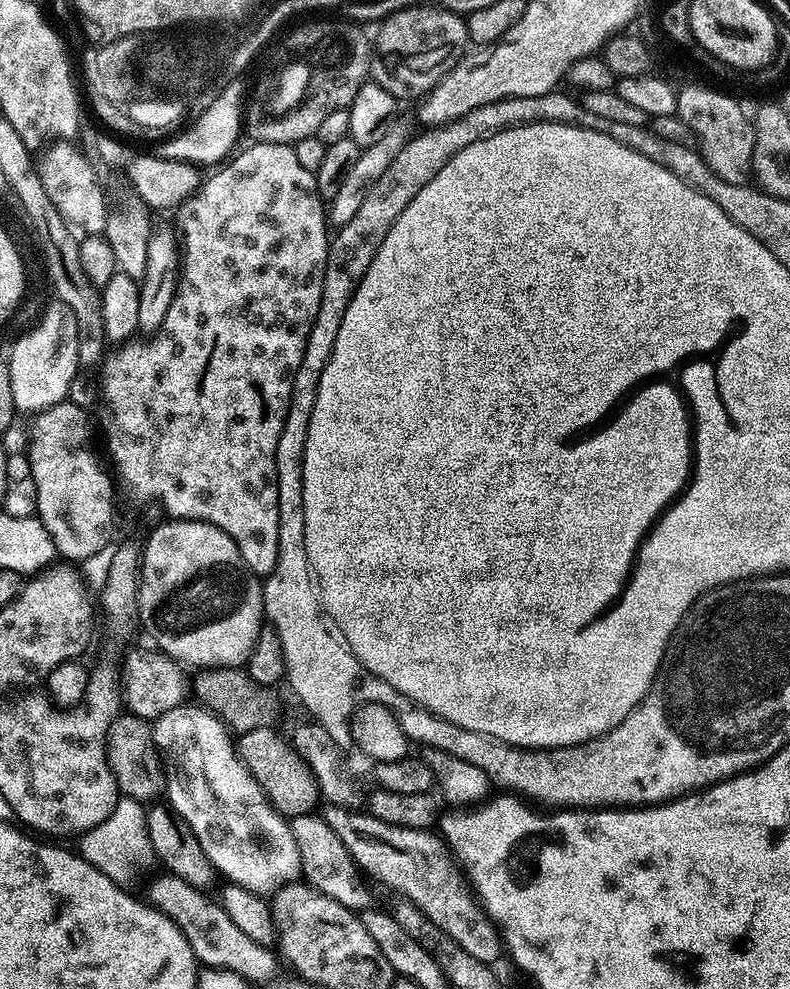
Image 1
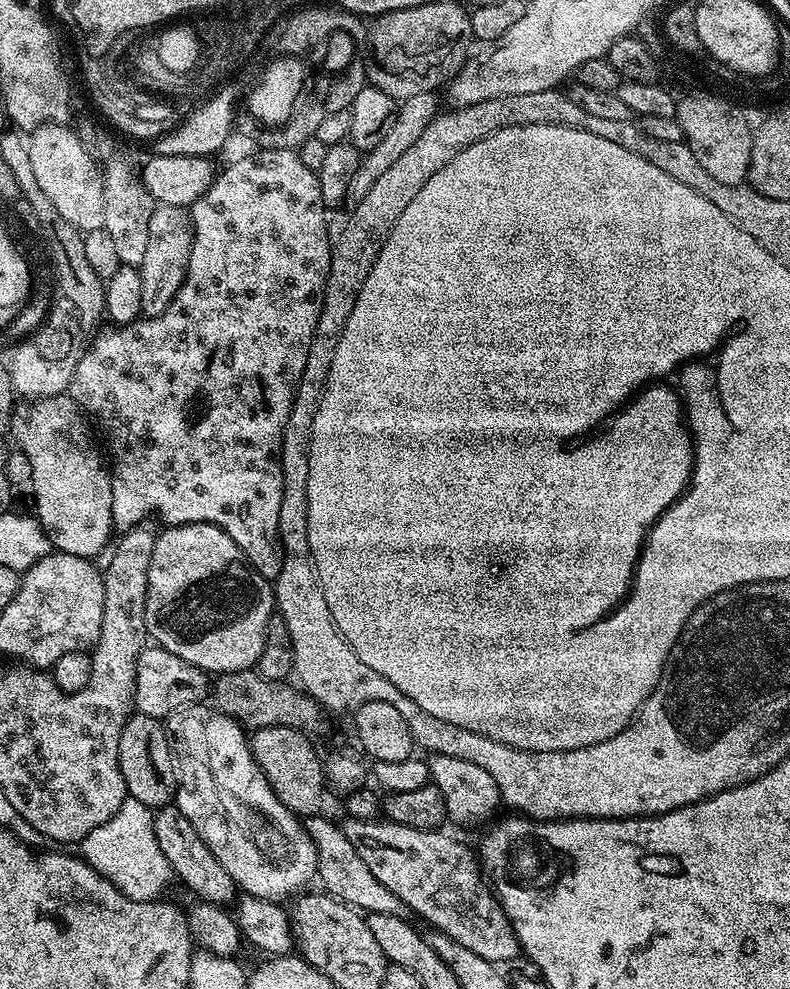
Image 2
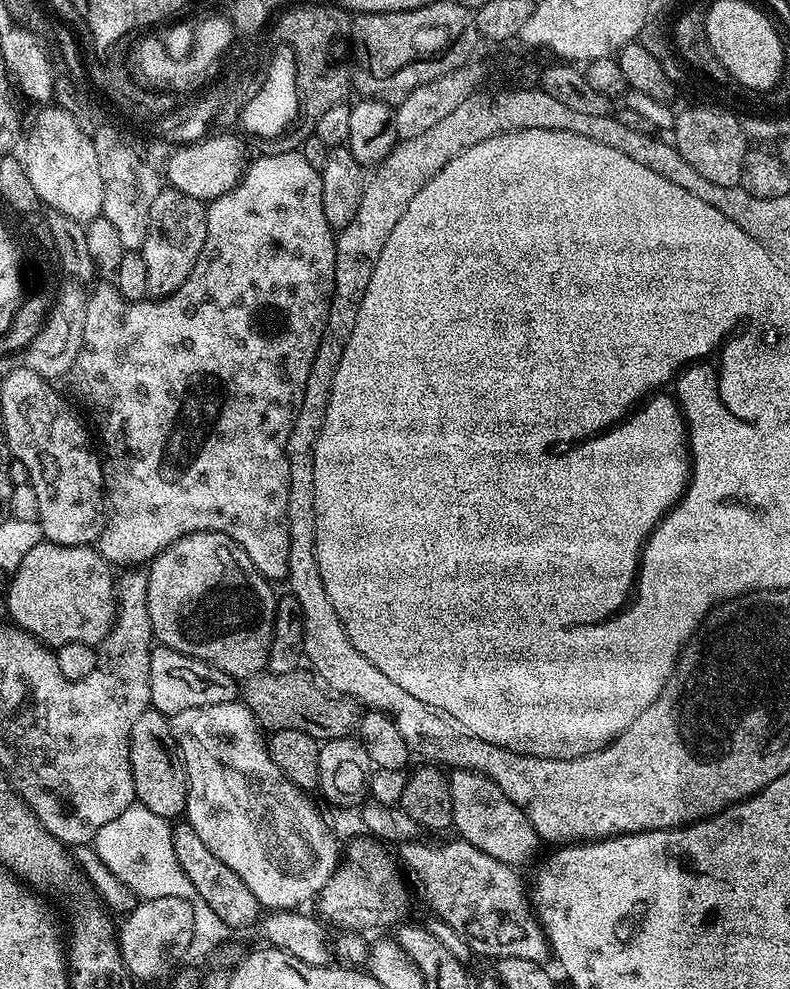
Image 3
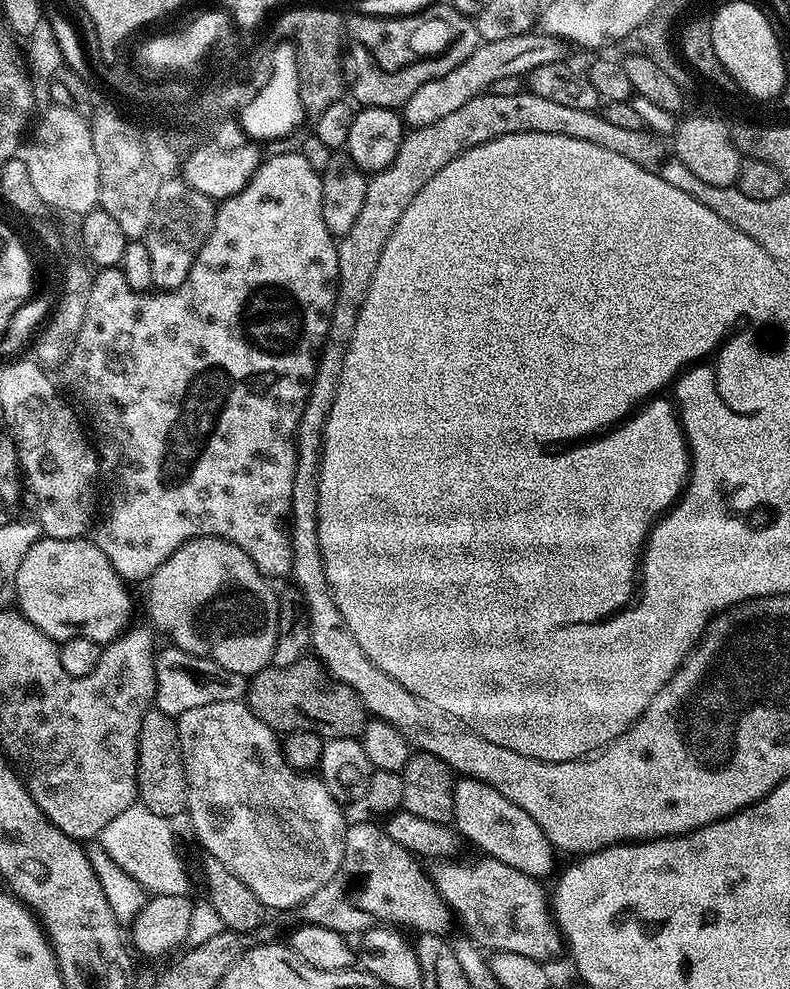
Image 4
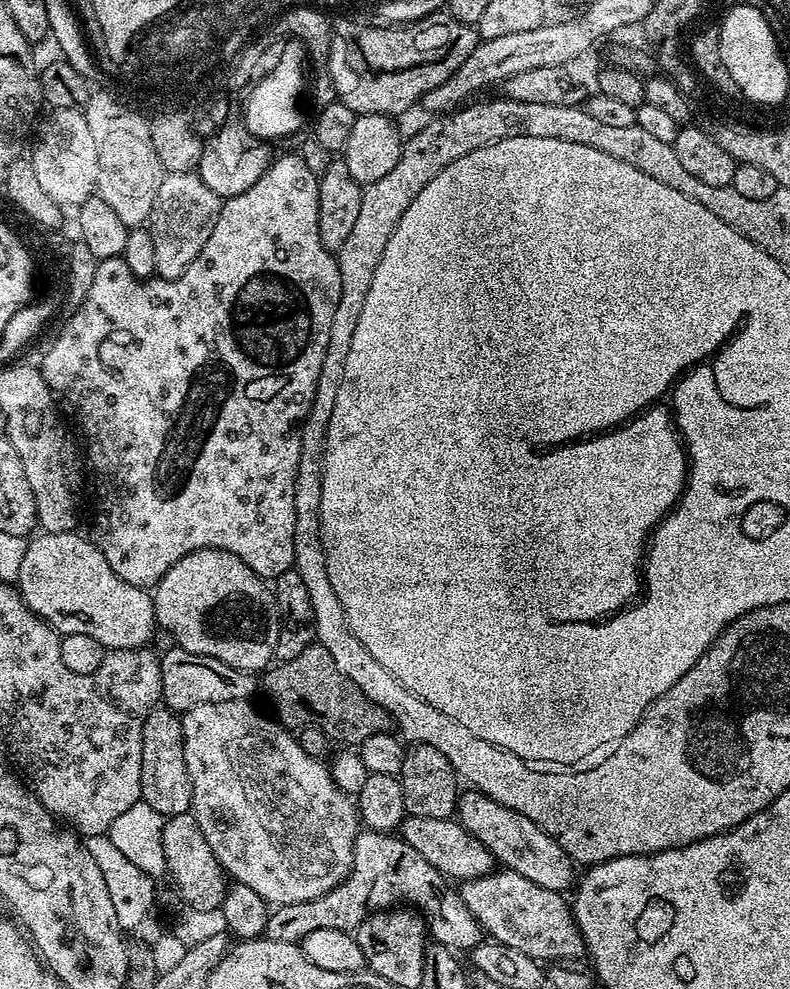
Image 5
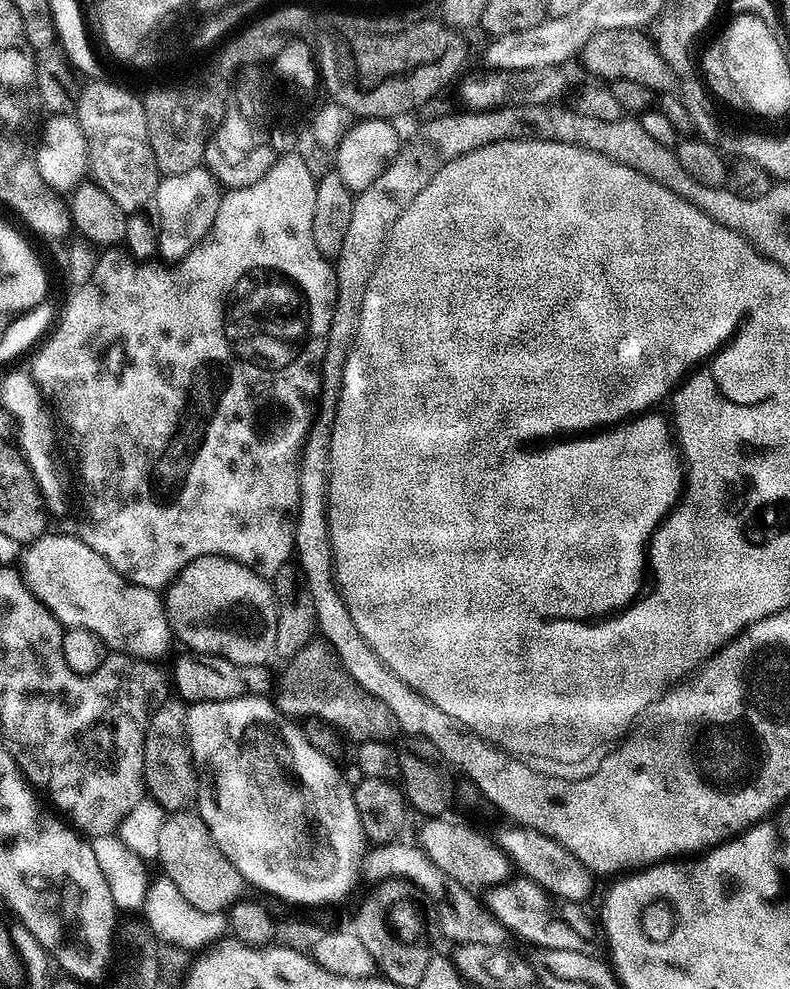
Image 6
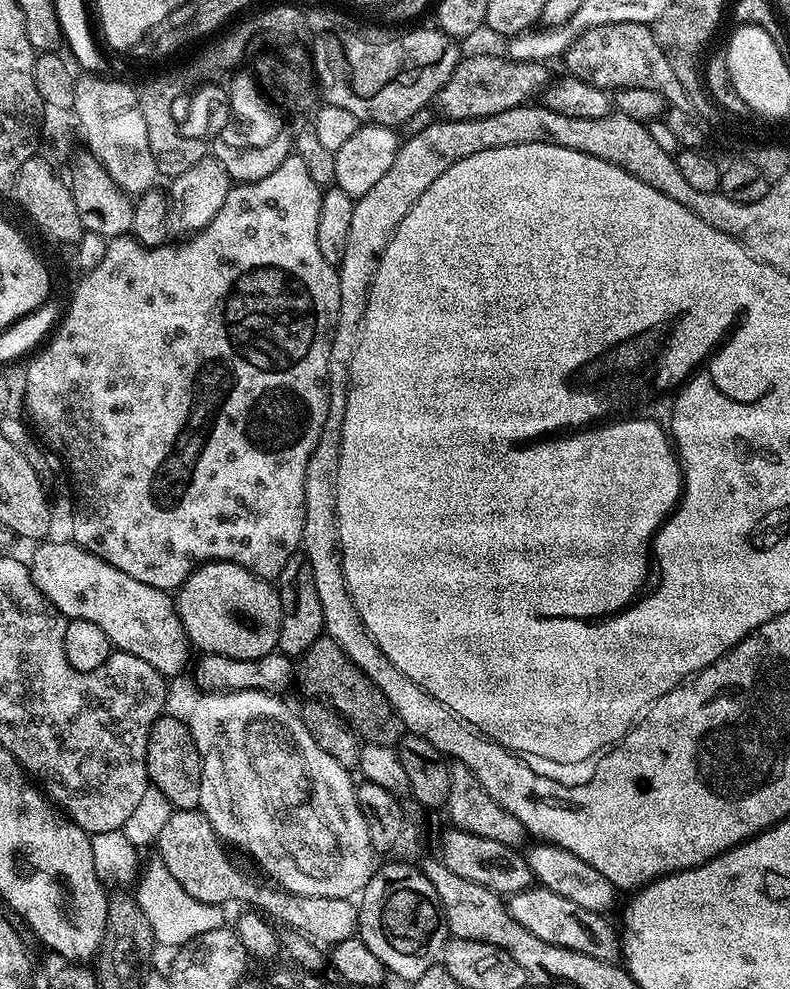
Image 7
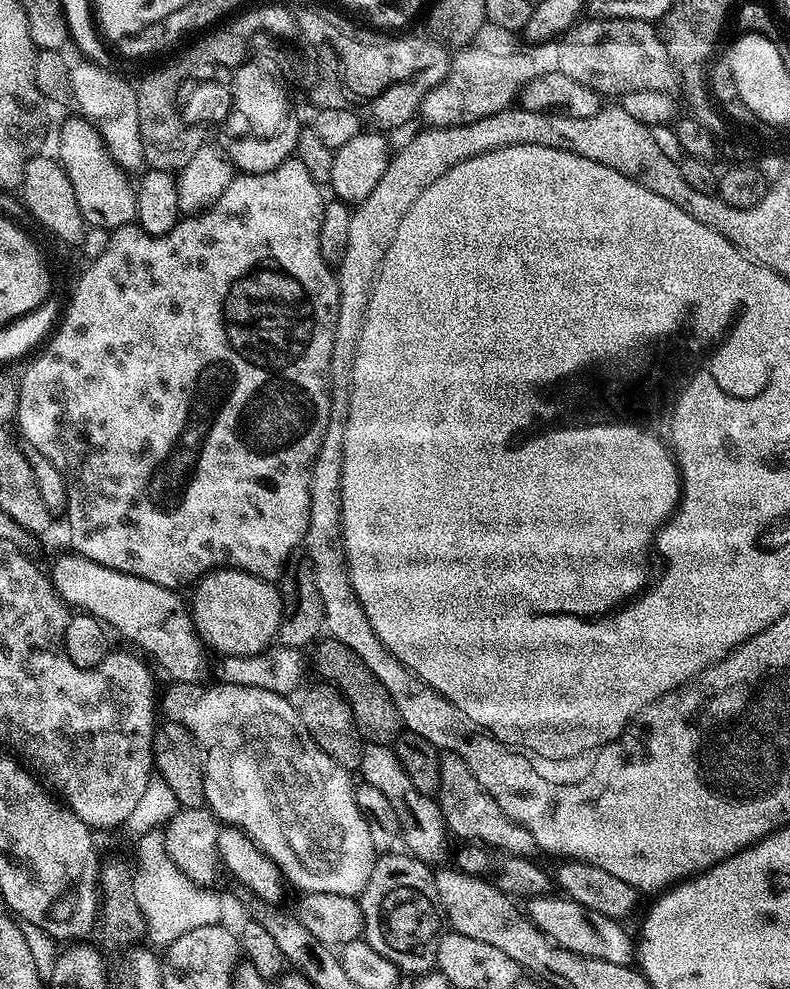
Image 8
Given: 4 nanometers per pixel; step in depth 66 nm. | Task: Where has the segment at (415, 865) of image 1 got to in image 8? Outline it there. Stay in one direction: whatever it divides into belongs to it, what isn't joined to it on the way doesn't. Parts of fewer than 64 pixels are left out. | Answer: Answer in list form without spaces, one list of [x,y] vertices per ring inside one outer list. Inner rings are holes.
[[[561,895],[537,896],[527,901],[526,915],[532,925],[558,948],[586,958],[602,958],[602,962],[614,962],[614,966],[631,965],[637,959],[638,948],[633,933],[631,936],[621,921],[606,918],[606,914],[598,914],[598,910],[590,910]]]

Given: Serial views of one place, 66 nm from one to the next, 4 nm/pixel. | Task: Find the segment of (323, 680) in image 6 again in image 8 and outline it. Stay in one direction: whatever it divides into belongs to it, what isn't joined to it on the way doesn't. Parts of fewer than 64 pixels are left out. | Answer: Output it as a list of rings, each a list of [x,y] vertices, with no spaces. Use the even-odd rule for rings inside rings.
[[[324,638],[315,645],[316,653],[310,656],[310,660],[316,663],[317,677],[323,678],[329,684],[335,684],[340,693],[348,699],[348,705],[352,711],[352,717],[356,723],[356,731],[370,744],[395,745],[402,731],[398,706],[394,706],[394,698],[390,698],[390,690],[370,674],[366,662],[350,650],[342,642],[331,638]]]

